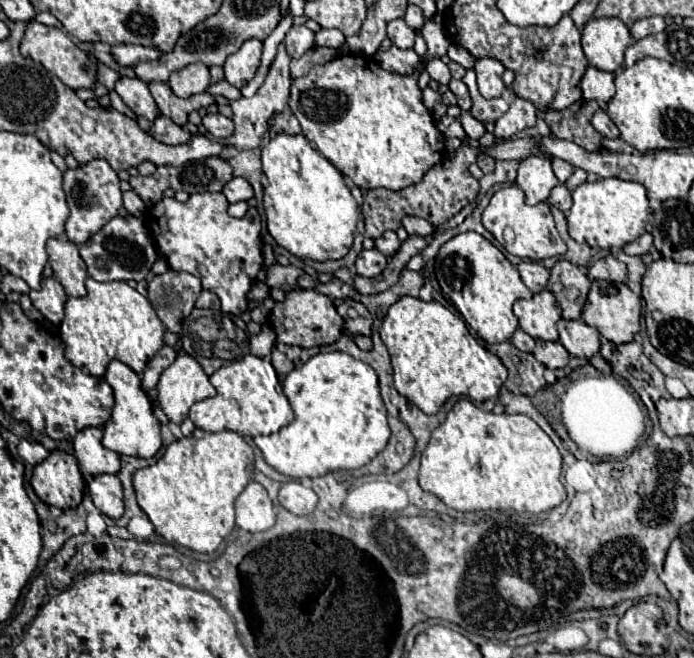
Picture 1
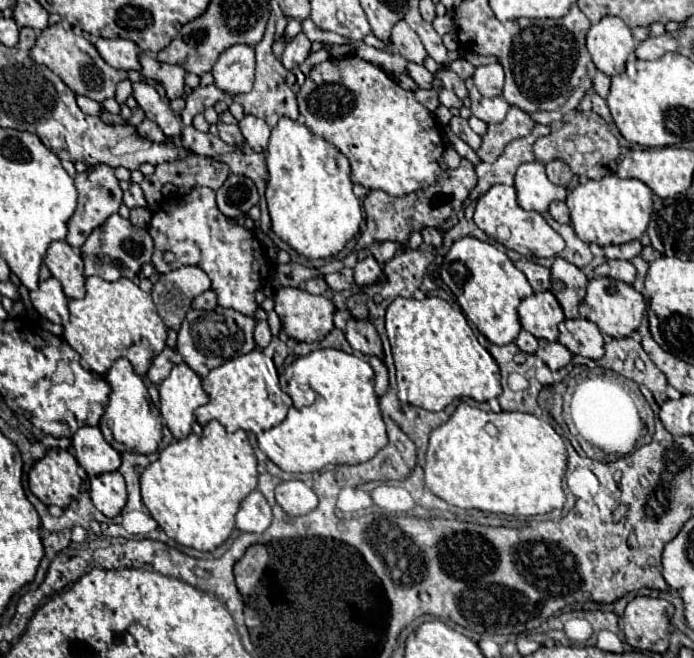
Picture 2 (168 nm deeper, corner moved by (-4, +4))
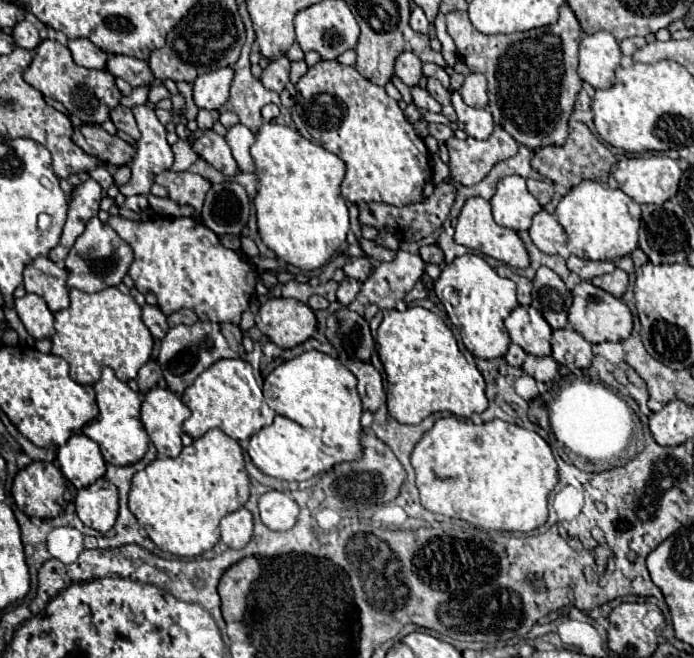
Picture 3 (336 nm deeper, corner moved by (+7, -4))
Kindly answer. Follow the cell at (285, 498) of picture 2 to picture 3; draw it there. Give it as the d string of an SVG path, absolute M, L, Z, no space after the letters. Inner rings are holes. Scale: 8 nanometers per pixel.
M268 491L260 497L260 517L266 527L274 531L286 531L296 525L300 507L298 503L282 491Z

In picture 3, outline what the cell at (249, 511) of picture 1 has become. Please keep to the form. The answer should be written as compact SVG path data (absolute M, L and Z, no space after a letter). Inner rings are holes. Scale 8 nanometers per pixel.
M240 507L234 513L228 513L220 521L222 543L232 549L242 549L252 537L252 513L246 507Z

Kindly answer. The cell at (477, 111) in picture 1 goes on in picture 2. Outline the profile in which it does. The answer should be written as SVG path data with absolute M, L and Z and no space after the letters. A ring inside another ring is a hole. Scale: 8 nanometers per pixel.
M465 79L465 85L467 85L467 91L469 91L469 101L471 101L469 109L471 109L471 113L477 119L485 121L485 123L501 123L503 117L507 115L509 105L501 97L493 97L493 99L483 97L477 91L473 79Z

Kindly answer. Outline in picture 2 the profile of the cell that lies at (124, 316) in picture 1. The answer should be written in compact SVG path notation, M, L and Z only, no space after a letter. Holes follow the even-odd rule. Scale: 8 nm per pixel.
M87 277L85 291L83 299L69 301L71 321L63 333L63 339L81 355L83 369L105 375L115 359L125 357L131 361L137 375L145 375L151 361L163 351L167 339L167 327L159 317L151 295L141 291L131 279L107 283L101 277Z

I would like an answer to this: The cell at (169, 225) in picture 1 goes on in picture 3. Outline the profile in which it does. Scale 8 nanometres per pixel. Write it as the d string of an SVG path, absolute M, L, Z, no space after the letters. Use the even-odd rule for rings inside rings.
M120 215L110 217L108 225L134 249L134 263L130 267L130 277L136 283L140 293L152 291L158 297L160 309L170 315L178 309L192 309L200 321L226 321L226 323L240 323L242 313L248 309L250 295L254 293L258 275L254 273L252 265L242 257L240 251L232 251L220 245L216 233L212 233L206 225L192 217L156 217L142 223L128 221Z

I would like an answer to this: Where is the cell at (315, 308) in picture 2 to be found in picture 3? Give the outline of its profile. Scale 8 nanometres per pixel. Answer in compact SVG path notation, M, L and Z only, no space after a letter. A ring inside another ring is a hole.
M268 299L258 315L256 325L282 349L298 347L316 331L314 311L298 299Z

